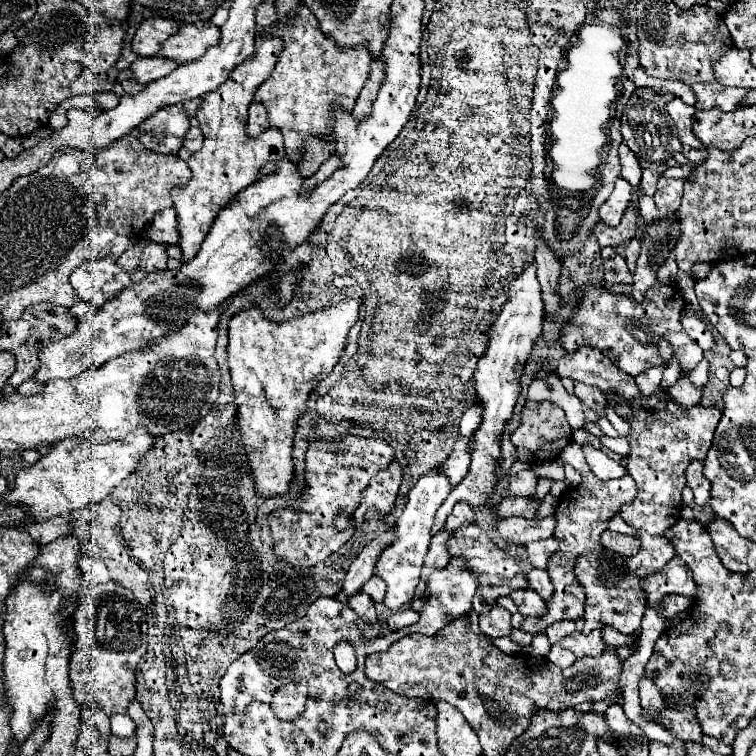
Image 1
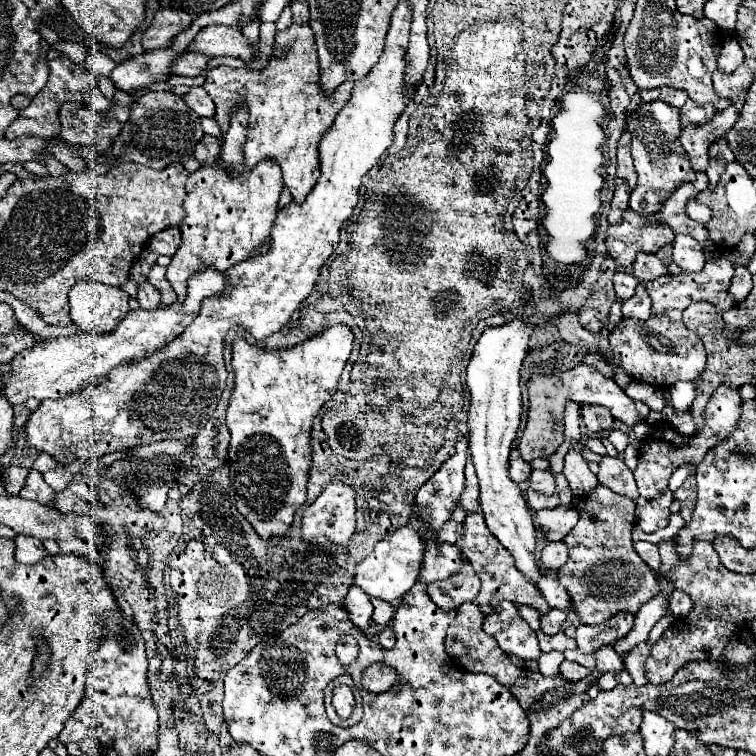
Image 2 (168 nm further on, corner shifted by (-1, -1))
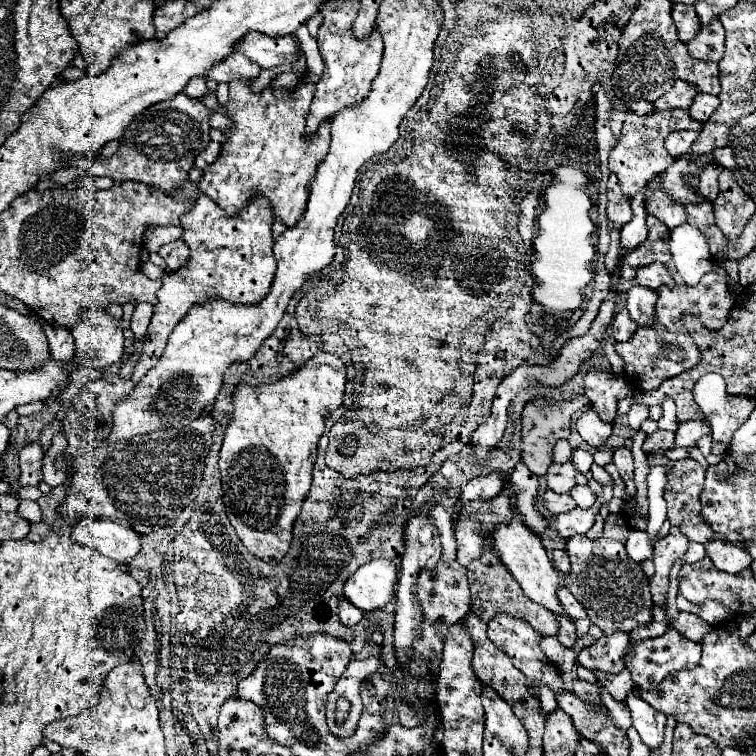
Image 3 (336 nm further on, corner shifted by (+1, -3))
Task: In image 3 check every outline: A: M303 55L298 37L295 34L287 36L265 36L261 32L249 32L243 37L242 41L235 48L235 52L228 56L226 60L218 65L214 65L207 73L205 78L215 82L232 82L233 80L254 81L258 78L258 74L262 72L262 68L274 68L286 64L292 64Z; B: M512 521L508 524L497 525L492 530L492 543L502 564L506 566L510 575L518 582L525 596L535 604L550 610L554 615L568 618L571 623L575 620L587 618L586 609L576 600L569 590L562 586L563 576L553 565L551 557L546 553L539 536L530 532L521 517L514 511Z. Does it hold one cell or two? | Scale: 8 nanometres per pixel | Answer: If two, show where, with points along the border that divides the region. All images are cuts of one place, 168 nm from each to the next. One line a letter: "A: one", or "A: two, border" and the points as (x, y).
A: two, border (235, 51), (240, 51), (262, 67)
B: two, border (561, 585), (556, 593), (559, 604), (574, 620)

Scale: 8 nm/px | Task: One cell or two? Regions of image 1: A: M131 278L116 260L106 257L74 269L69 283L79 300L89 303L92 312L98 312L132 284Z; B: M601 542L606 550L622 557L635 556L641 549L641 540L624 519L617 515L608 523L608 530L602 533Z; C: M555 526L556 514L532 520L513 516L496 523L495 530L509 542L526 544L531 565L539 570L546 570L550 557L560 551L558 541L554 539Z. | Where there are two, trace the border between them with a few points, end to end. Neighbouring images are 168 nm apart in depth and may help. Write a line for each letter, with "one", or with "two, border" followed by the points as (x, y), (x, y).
A: one
B: two, border (608, 530), (622, 533), (635, 534)
C: two, border (553, 538), (549, 537), (526, 544)

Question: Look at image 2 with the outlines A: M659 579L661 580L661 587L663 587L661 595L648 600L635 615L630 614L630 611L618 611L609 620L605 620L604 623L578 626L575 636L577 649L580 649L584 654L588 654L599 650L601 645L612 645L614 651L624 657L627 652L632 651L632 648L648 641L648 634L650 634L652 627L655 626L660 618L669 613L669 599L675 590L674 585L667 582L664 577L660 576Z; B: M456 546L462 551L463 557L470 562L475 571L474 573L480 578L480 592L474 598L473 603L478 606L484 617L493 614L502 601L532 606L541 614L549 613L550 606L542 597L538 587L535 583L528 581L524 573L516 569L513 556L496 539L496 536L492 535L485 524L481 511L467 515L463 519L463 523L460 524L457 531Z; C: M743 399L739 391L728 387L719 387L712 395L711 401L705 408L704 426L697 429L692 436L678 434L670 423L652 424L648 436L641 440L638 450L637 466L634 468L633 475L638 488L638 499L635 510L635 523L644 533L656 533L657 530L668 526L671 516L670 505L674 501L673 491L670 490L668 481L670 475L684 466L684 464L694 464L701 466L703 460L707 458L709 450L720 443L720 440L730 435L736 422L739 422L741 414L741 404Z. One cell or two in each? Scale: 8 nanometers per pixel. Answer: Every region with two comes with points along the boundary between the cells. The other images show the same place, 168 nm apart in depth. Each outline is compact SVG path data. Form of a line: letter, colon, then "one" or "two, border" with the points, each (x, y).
A: two, border (635, 615), (632, 627), (611, 644)
B: one
C: one

